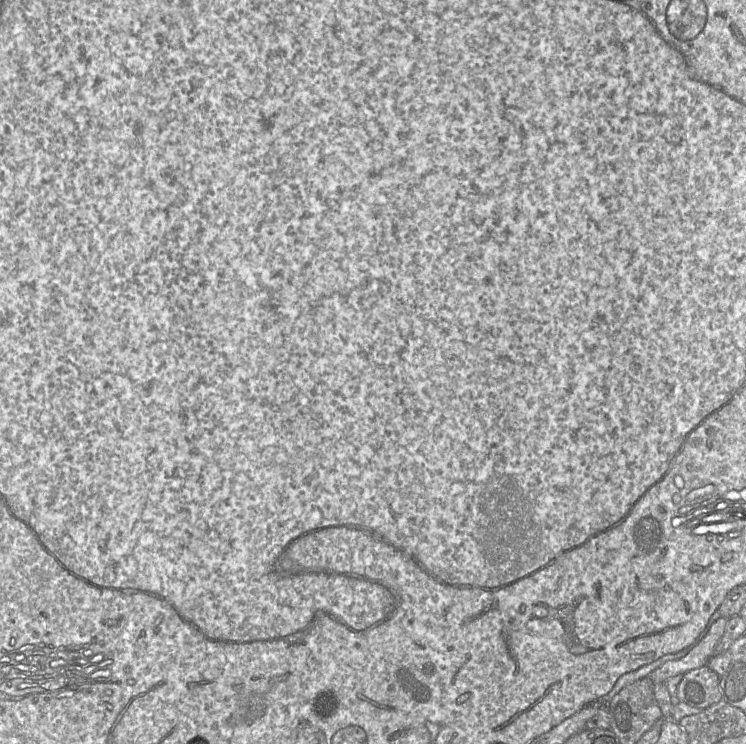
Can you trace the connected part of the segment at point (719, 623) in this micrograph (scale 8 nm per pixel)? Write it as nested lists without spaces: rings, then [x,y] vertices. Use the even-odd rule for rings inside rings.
[[[724,617],[718,619],[711,626],[709,632],[688,654],[680,659],[665,662],[644,678],[649,678],[654,683],[663,683],[675,675],[684,675],[690,670],[706,665],[714,655],[715,647],[723,636],[727,620]]]

